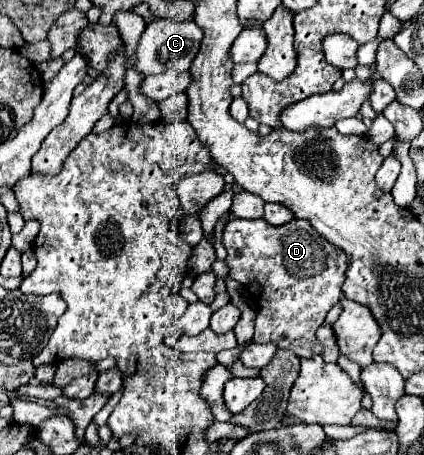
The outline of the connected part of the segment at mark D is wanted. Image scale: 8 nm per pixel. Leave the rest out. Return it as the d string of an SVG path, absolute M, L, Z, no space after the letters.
M233 219L225 225L223 245L227 249L225 263L231 269L231 277L241 285L247 285L247 291L257 309L255 323L255 341L257 343L275 343L277 347L293 351L297 357L313 357L323 349L315 339L315 331L321 327L329 309L341 299L341 285L345 281L347 257L345 253L325 241L309 221L293 219L285 225L269 225L265 219Z

